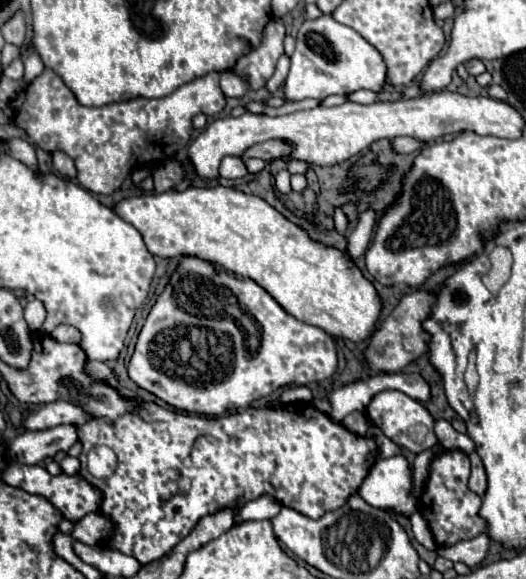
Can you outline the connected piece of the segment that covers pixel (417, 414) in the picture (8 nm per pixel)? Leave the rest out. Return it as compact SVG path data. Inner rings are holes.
M381 391L373 397L373 401L365 409L367 417L375 427L379 427L391 441L395 441L399 447L405 447L413 453L421 453L437 445L437 437L433 431L433 417L425 409L423 403L407 397L399 391Z

